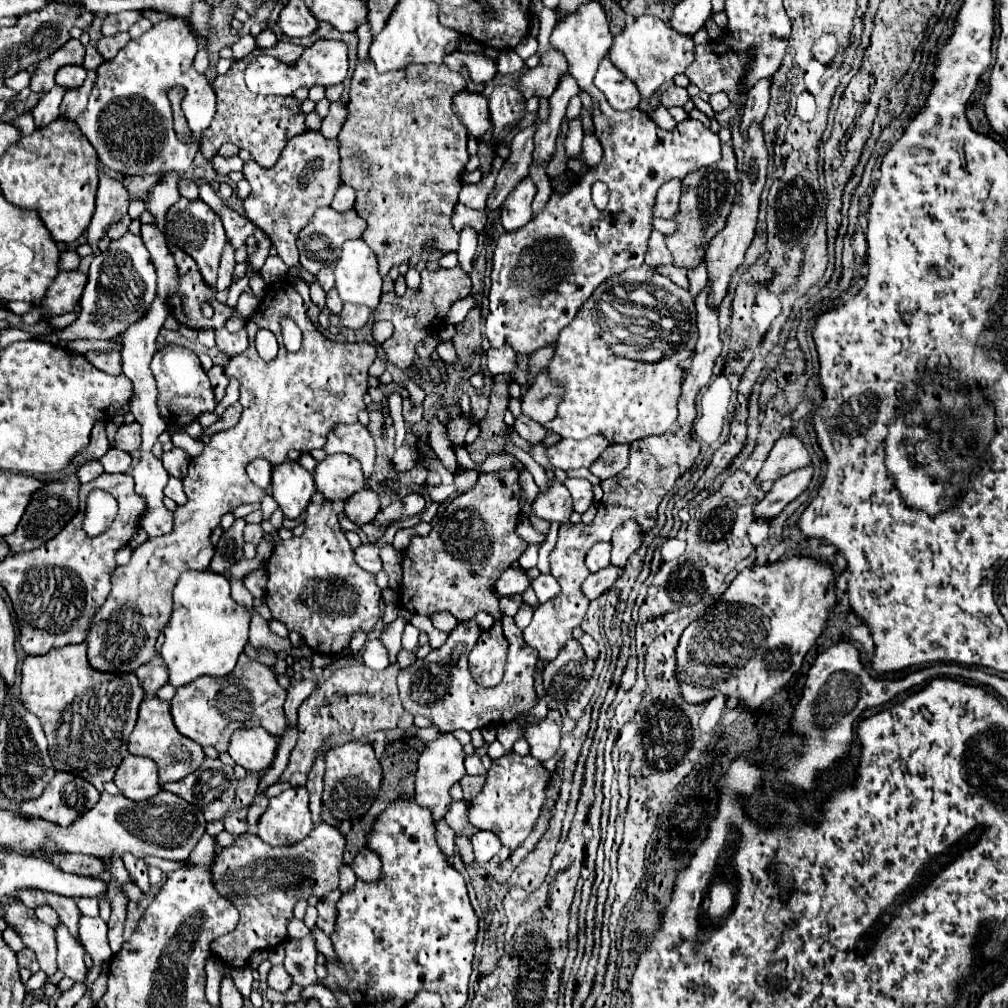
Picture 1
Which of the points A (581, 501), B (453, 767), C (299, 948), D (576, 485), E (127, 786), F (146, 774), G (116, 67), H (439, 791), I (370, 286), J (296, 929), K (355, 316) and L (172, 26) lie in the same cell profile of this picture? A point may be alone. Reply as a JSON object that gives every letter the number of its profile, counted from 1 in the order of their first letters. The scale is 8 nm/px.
{"A":1,"B":2,"C":3,"D":1,"E":4,"F":4,"G":5,"H":2,"I":6,"J":7,"K":8,"L":5}

